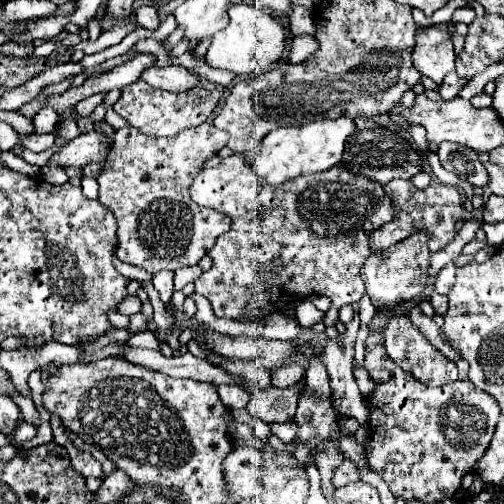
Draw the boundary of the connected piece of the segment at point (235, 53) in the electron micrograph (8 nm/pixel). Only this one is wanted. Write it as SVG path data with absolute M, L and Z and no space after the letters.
M241 3L229 7L229 25L221 33L213 35L205 61L215 69L227 69L237 75L249 75L257 69L267 71L269 65L279 63L283 59L285 45L287 45L285 29L273 15L255 5Z

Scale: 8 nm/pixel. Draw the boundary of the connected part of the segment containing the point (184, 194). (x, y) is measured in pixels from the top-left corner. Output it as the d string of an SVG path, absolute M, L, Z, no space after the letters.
M201 123L197 127L183 129L173 137L149 137L133 127L123 127L115 133L115 145L109 153L109 159L103 171L95 177L99 183L101 203L113 211L117 219L117 259L139 269L145 269L149 275L159 271L177 271L185 265L197 265L203 255L213 247L213 241L231 229L231 219L225 213L213 211L209 207L199 207L189 197L189 187L193 177L203 169L205 161L211 159L227 145L227 133L219 131L215 125Z

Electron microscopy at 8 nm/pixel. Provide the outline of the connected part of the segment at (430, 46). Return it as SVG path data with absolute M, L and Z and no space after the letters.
M427 27L419 31L415 37L413 65L421 75L441 85L443 77L451 69L455 69L455 53L449 33L439 31L437 27Z

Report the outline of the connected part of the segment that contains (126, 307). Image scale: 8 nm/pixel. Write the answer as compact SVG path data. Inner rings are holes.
M127 295L127 297L117 305L117 311L129 317L129 315L141 311L141 299L139 299L139 297L133 297L133 295Z

